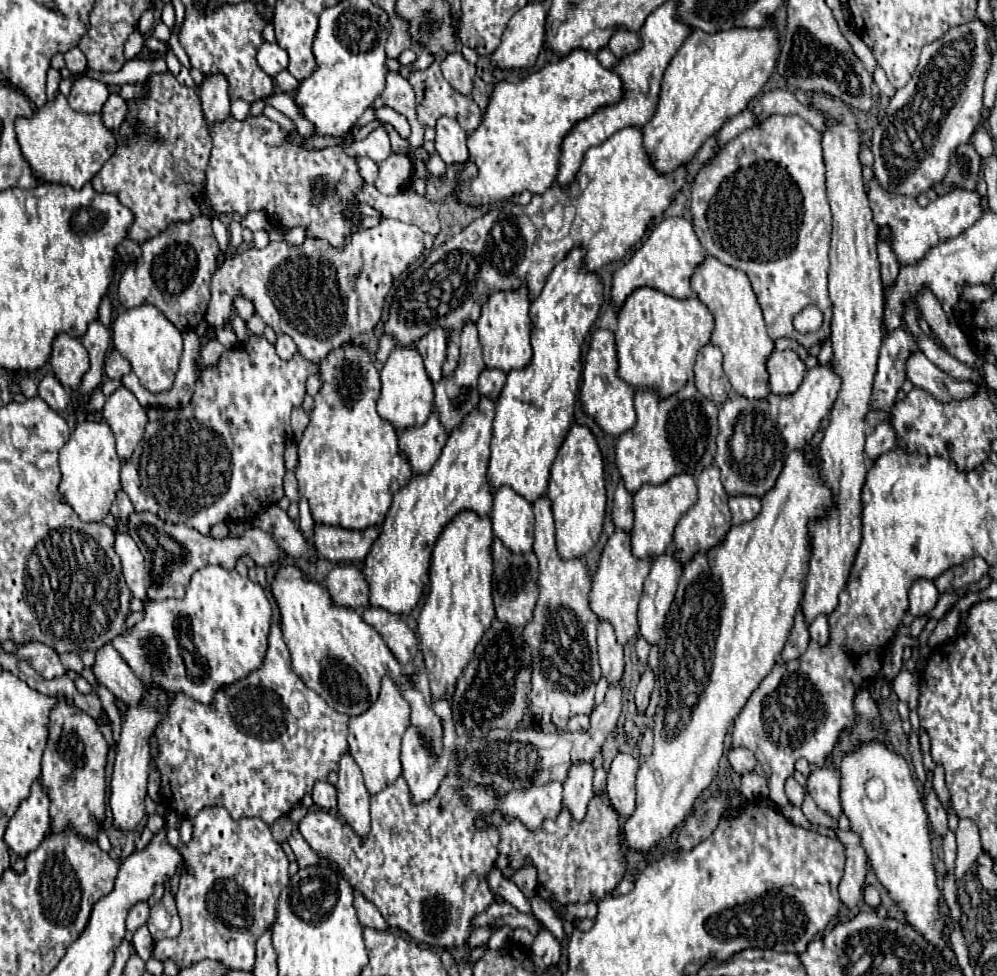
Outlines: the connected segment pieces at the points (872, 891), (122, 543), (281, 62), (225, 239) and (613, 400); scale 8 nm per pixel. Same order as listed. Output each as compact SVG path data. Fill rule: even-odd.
M868 885L864 890L864 901L872 909L876 910L880 906L881 898L878 890L873 885Z
M119 533L117 539L115 539L115 551L117 555L121 557L121 563L123 563L123 575L125 575L125 581L133 593L133 597L139 597L139 599L145 599L145 581L143 581L143 555L137 547L137 543L127 535L127 533Z
M263 41L261 47L257 49L257 63L271 77L275 77L279 71L287 69L287 61L289 61L287 51L281 49L277 43Z
M214 216L211 219L211 226L214 233L214 237L219 245L219 250L225 252L229 245L229 233L224 224L218 219L217 216Z
M607 329L595 331L591 335L591 345L589 347L591 349L587 353L585 367L583 367L581 407L587 415L591 415L599 423L599 427L605 433L621 435L621 433L629 431L637 421L635 407L633 407L635 389L617 375L617 351L615 351L615 339L613 339L611 331L607 331Z

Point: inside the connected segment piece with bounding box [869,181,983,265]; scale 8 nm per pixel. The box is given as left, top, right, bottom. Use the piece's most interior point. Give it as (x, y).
(916, 229)

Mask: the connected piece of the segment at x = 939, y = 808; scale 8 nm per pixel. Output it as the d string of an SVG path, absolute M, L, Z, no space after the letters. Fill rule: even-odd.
M929 791L929 793L925 795L925 809L927 809L927 813L929 813L929 823L931 823L933 831L935 831L935 835L943 839L945 833L947 833L947 811L945 811L943 805L939 803L935 791Z

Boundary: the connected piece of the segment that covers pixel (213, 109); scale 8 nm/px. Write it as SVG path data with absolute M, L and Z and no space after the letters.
M221 73L203 79L199 97L203 103L203 113L209 119L209 125L229 117L229 103L231 103L229 83L225 81L225 77L221 77Z

